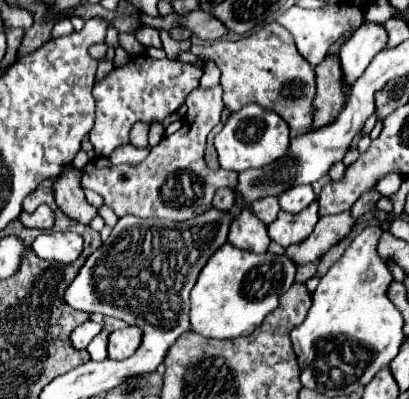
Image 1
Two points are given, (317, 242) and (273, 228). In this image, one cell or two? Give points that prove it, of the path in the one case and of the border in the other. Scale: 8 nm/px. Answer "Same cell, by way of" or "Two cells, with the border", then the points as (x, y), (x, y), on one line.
Two cells, with the border (285, 250), (290, 248), (290, 245), (302, 244), (302, 241), (306, 241), (312, 234), (312, 231), (314, 231), (319, 218)

